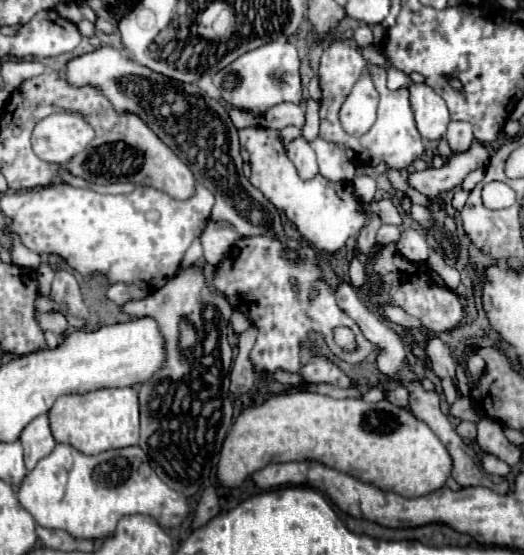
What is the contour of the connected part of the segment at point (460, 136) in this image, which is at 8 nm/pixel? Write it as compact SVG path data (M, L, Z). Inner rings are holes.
M451 122L447 128L447 142L453 152L463 152L467 146L471 146L473 130L469 122Z

